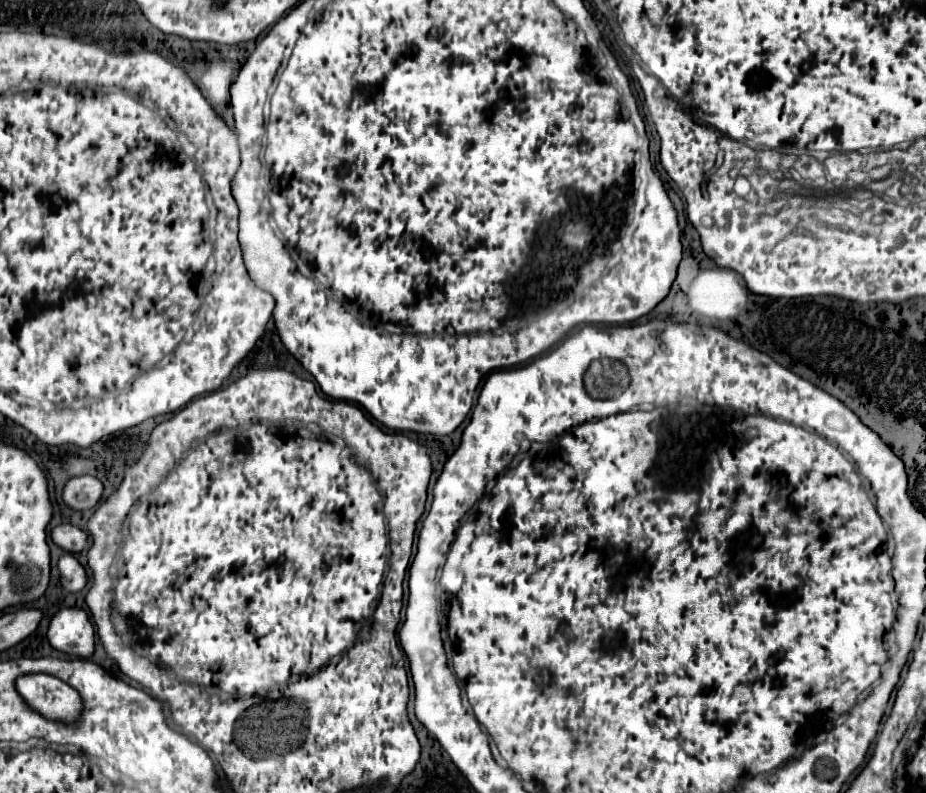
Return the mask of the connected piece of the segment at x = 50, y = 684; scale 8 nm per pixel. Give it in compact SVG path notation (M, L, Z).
M22 675L16 679L16 691L32 711L48 721L70 725L80 719L84 709L78 691L54 675Z

